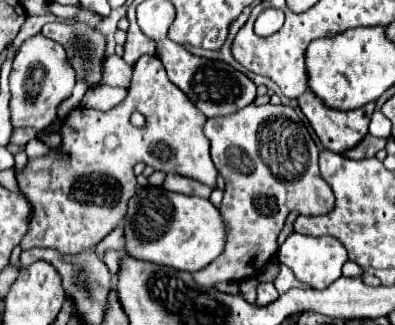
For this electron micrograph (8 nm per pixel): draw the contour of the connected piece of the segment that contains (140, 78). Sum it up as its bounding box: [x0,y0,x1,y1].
[16,56,218,254]

